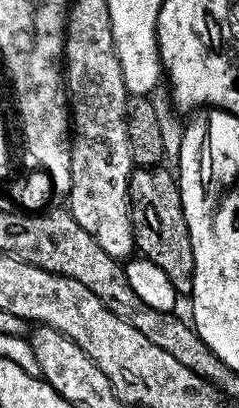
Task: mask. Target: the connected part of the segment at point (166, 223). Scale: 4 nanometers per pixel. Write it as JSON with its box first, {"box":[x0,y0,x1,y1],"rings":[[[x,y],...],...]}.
{"box":[130,166,194,294],"rings":[[[138,166],[130,173],[130,221],[135,249],[164,270],[178,294],[190,293],[194,277],[192,242],[180,202],[178,177],[171,169],[169,172],[166,166]]]}

